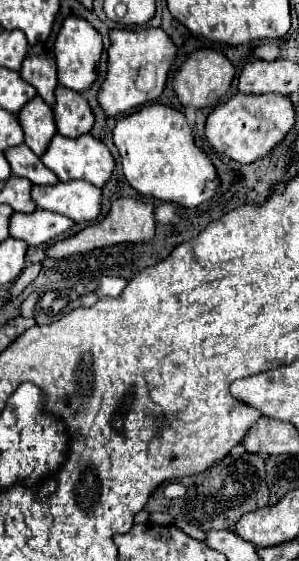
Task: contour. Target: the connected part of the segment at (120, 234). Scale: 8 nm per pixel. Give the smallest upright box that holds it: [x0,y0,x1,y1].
[46,198,156,258]

